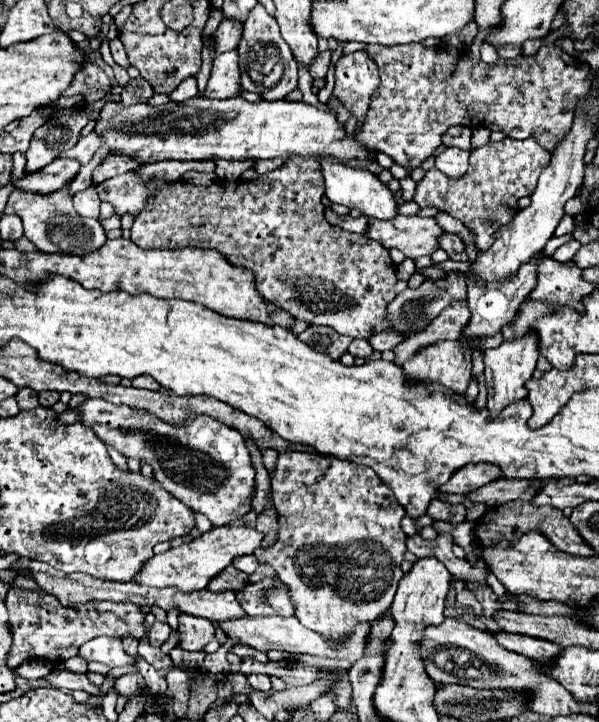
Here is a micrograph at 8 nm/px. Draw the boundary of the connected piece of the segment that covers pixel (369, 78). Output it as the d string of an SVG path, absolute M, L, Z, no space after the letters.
M363 50L339 58L333 94L343 100L359 124L363 124L363 118L367 116L367 102L377 84L379 76L375 64L363 54Z

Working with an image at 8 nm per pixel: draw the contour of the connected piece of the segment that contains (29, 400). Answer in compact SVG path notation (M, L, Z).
M19 390L19 394L15 396L17 404L21 410L35 410L39 406L39 400L37 400L37 394L33 390Z

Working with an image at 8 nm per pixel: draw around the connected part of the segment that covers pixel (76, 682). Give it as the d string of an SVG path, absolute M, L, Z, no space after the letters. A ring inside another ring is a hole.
M53 670L51 674L47 674L47 680L51 686L55 688L61 688L61 690L83 690L83 692L89 692L93 696L101 694L101 688L93 686L87 678L87 674L73 674L73 672L65 672L65 670Z

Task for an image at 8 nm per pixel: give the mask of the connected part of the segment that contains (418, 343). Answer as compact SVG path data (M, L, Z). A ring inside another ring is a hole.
M451 302L435 322L431 322L423 332L407 338L403 344L399 344L393 352L397 354L395 364L401 364L403 360L415 356L419 348L425 348L437 340L459 340L463 328L467 326L471 314L467 310L467 302Z

